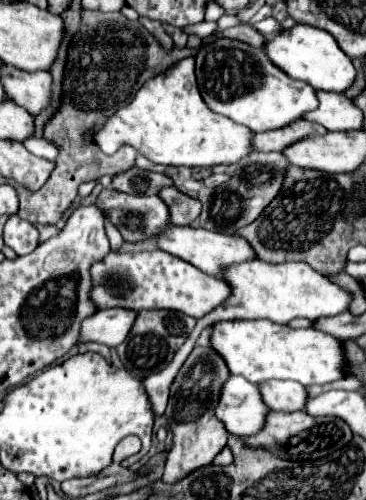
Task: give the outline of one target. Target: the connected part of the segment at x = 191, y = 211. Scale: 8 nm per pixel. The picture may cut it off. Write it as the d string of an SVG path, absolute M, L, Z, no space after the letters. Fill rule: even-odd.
M166 187L160 191L160 197L170 207L170 219L174 225L190 225L202 211L200 201L184 195L176 187Z

